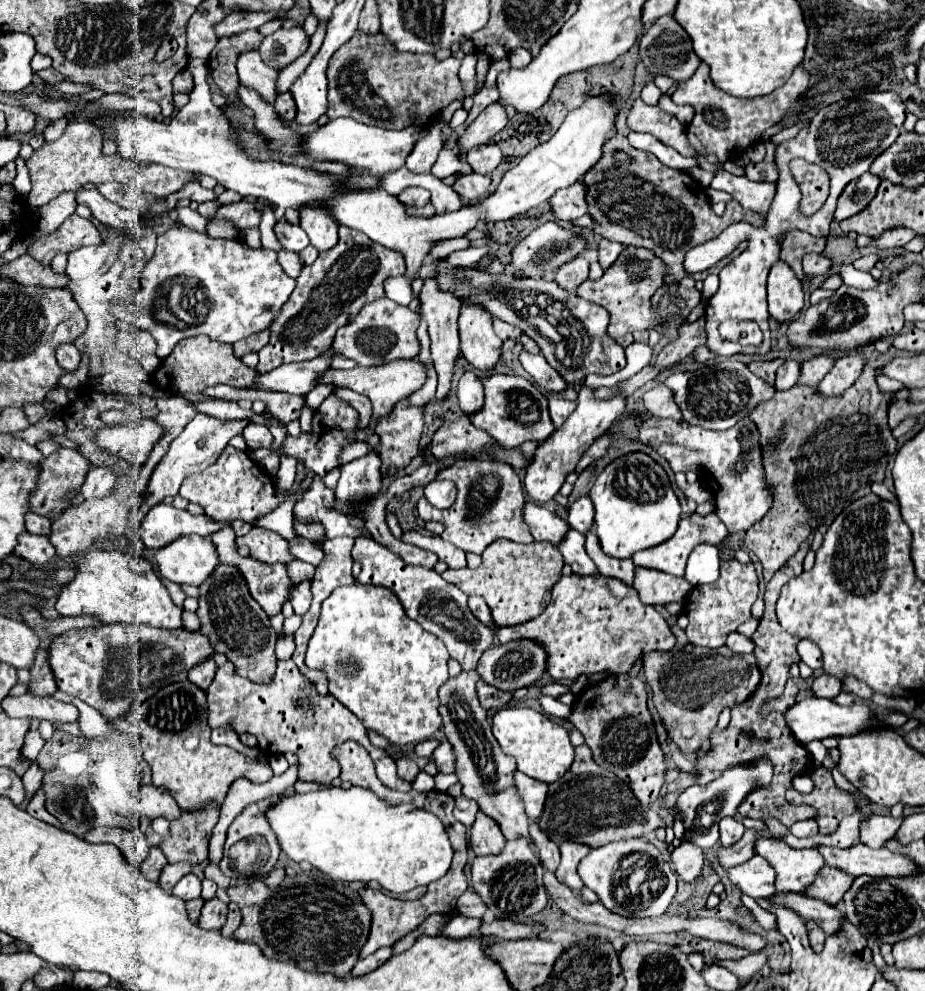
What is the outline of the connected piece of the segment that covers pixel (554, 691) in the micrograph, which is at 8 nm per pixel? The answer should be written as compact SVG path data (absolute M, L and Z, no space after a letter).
M560 682L550 683L542 688L542 694L552 696L552 698L558 698L564 692L570 692L570 688L566 684L560 684Z

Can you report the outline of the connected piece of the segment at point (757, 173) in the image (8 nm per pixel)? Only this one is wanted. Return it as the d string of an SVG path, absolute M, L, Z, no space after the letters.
M768 138L764 142L764 146L766 146L766 158L760 164L750 162L746 166L746 174L744 176L748 180L760 180L760 182L774 182L774 180L778 180L778 168L776 168L776 162L774 162L776 144Z

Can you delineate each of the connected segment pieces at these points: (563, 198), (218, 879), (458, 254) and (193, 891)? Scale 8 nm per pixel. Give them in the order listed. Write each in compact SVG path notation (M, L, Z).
M578 180L576 184L572 184L568 188L560 188L560 192L556 192L550 198L550 206L552 206L558 222L578 220L580 216L584 216L588 212L586 184L582 180Z
M210 864L210 866L206 866L206 870L204 870L204 876L208 878L208 880L212 880L212 882L216 882L216 884L230 884L230 878L226 878L220 870L218 870L218 866L216 864Z
M485 245L482 247L469 247L464 250L456 251L448 255L444 260L451 266L457 268L472 267L480 261L491 249Z
M190 874L190 876L184 876L174 888L172 888L172 894L182 898L182 900L192 900L192 898L198 898L200 896L200 878L196 874Z

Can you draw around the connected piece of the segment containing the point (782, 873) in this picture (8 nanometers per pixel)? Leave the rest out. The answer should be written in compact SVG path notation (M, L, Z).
M762 836L756 840L756 854L764 856L776 870L776 890L782 894L804 892L824 866L824 858L816 848L796 850L784 842L774 842Z

